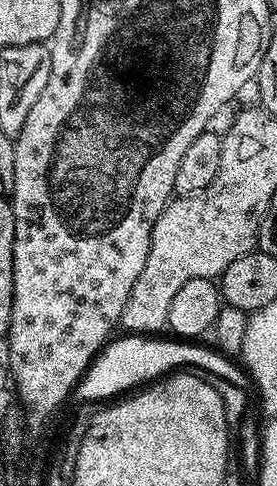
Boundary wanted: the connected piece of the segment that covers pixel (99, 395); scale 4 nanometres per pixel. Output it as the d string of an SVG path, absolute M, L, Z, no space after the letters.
M124 334L122 336L122 338L111 339L95 356L89 370L78 380L72 393L75 401L94 404L96 400L106 398L110 400L140 385L155 381L173 370L188 367L198 369L215 379L232 382L233 385L241 388L247 389L251 383L249 373L237 361L224 355L221 351L215 349L212 351L196 345L199 343L178 338L164 340L162 336L146 334Z

